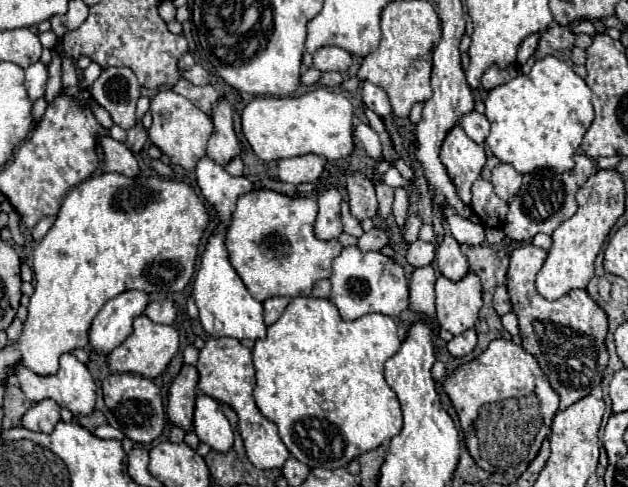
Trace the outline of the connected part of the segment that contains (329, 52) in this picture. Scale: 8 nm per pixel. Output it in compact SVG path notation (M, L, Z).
M320 47L314 53L314 67L320 71L348 71L352 65L352 55L340 47Z

